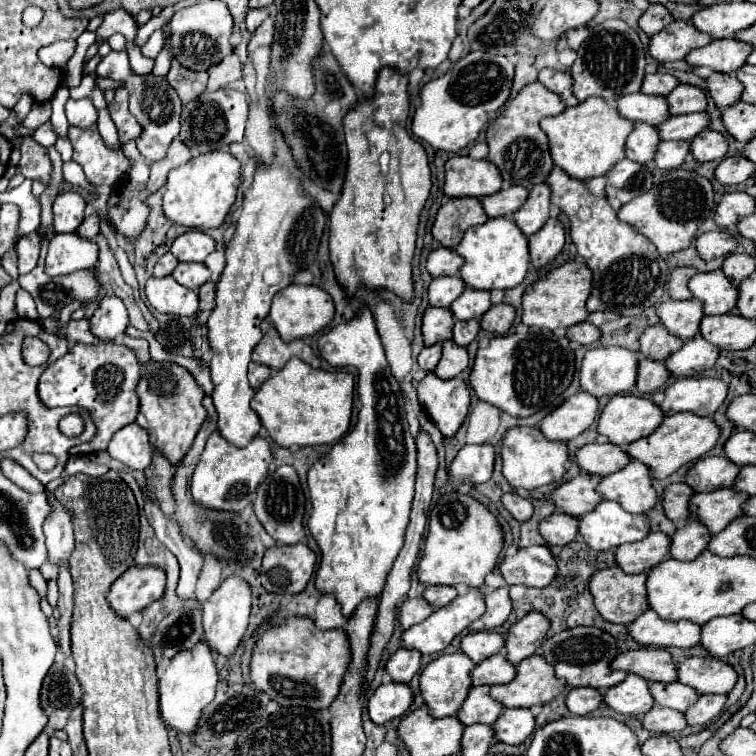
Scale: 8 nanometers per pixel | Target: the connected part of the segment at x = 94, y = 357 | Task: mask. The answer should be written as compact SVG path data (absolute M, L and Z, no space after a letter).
M94 343L94 345L72 345L70 351L40 375L38 397L46 407L78 405L92 413L96 423L96 437L90 443L76 445L70 455L90 455L104 451L112 435L124 425L136 421L138 395L136 385L140 381L140 363L130 347L120 343Z

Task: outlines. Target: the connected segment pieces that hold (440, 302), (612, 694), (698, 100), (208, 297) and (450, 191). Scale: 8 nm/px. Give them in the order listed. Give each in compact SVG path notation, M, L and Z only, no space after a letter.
M436 277L428 285L428 301L432 307L450 307L454 299L462 295L466 285L462 283L460 277Z
M626 675L622 683L606 689L604 703L622 715L644 715L654 707L648 681L638 675Z
M680 83L672 93L668 93L666 101L670 103L670 109L688 109L688 113L698 113L706 109L706 95L694 85Z
M212 281L204 283L204 285L198 289L198 297L200 297L200 301L204 301L204 303L212 303L214 297L216 297L216 285L214 285Z
M454 155L444 163L444 193L448 197L486 197L500 191L502 177L488 159L474 161L468 155Z

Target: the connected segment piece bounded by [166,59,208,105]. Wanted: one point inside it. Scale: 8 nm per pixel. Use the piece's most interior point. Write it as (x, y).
(189, 85)

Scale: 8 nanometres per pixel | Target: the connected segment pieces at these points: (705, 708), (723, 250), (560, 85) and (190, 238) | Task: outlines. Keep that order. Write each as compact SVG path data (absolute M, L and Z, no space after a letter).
M700 695L698 701L684 711L684 717L688 725L706 725L720 715L724 703L726 695Z
M710 231L696 237L698 255L704 261L712 261L716 257L726 257L736 251L736 241L726 231Z
M542 69L538 75L538 81L546 85L552 93L562 93L564 89L572 87L572 75L564 71L554 71L554 69Z
M188 231L180 235L170 249L178 261L194 261L202 263L208 253L214 251L214 239L204 231Z

